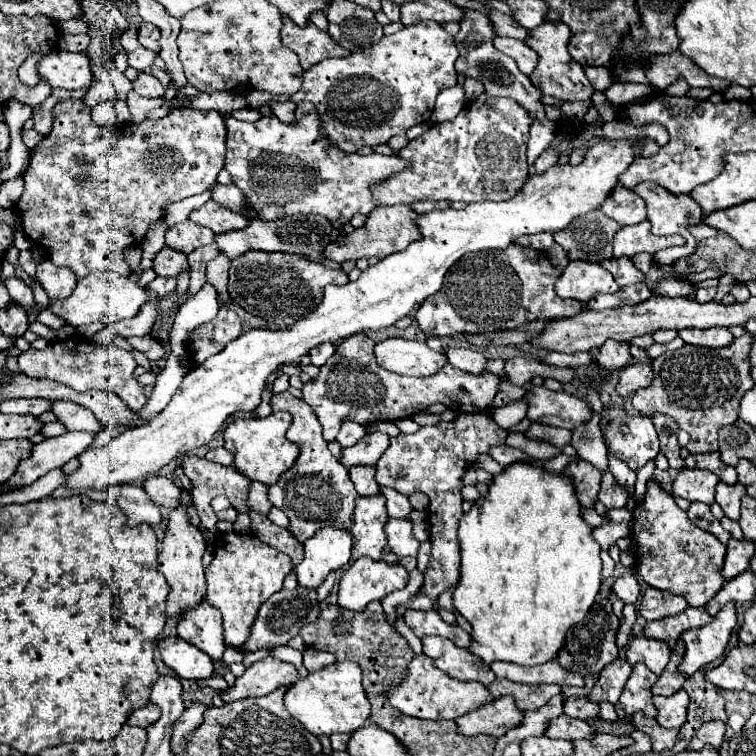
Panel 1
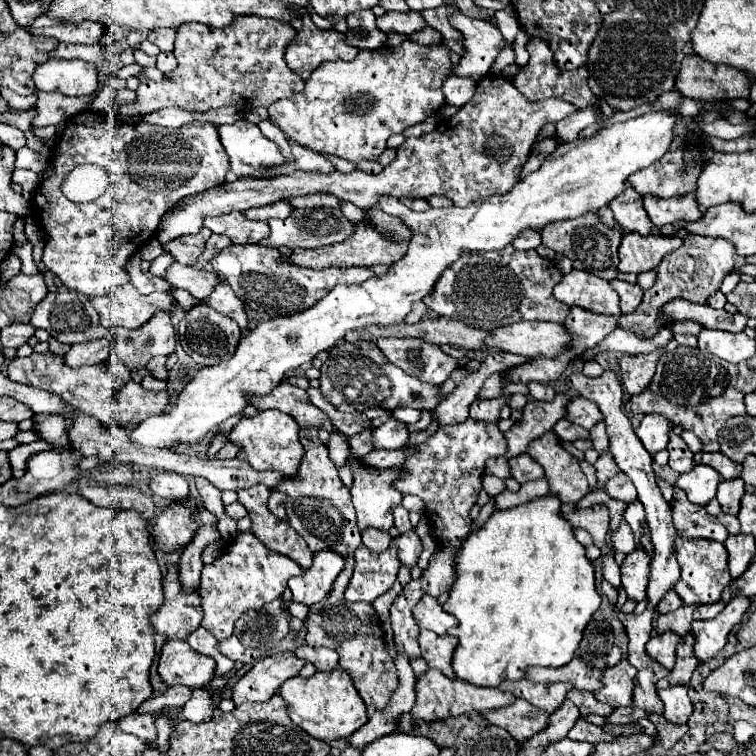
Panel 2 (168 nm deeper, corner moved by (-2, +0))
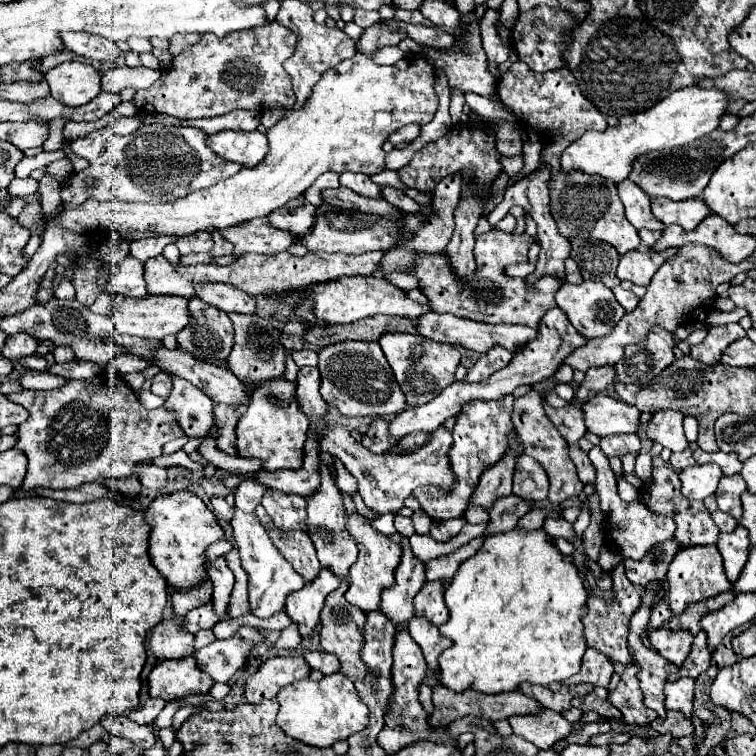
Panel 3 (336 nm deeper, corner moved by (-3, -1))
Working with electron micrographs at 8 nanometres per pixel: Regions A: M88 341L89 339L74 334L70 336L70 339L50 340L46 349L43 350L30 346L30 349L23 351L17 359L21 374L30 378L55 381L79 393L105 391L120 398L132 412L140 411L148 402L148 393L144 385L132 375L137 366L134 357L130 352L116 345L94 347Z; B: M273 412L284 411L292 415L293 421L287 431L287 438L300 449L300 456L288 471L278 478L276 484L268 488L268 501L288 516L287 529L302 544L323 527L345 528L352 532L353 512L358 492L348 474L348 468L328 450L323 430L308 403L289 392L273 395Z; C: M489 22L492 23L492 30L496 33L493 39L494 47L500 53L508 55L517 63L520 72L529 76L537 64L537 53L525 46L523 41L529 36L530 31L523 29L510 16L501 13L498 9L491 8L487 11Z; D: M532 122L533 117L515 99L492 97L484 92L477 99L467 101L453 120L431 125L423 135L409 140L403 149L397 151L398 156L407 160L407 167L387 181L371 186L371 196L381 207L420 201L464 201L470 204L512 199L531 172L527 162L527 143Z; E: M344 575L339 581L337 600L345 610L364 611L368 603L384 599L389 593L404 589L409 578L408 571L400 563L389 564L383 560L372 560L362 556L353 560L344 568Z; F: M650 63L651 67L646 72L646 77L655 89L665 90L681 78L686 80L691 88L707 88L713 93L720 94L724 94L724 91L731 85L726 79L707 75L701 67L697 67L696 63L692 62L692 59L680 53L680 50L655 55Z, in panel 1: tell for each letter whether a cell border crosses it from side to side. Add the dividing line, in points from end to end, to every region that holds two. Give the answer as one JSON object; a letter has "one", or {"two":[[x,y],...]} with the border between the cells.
{"A":"one","B":"one","C":{"two":[[496,34],[515,37],[522,41]]},"D":"one","E":"one","F":"one"}

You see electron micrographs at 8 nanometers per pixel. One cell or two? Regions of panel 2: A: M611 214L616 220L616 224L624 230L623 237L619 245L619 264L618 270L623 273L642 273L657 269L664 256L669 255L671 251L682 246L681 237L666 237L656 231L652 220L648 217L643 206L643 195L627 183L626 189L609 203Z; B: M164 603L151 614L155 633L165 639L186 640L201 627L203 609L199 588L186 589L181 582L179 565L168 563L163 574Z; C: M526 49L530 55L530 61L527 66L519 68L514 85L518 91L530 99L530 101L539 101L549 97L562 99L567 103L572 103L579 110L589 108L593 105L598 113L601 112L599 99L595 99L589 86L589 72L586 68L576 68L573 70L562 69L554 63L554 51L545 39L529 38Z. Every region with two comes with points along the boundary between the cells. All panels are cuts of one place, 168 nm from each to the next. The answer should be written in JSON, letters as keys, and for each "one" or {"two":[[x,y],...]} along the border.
{"A":{"two":[[624,231],[637,230],[643,235],[650,231],[655,231]]},"B":"one","C":"one"}

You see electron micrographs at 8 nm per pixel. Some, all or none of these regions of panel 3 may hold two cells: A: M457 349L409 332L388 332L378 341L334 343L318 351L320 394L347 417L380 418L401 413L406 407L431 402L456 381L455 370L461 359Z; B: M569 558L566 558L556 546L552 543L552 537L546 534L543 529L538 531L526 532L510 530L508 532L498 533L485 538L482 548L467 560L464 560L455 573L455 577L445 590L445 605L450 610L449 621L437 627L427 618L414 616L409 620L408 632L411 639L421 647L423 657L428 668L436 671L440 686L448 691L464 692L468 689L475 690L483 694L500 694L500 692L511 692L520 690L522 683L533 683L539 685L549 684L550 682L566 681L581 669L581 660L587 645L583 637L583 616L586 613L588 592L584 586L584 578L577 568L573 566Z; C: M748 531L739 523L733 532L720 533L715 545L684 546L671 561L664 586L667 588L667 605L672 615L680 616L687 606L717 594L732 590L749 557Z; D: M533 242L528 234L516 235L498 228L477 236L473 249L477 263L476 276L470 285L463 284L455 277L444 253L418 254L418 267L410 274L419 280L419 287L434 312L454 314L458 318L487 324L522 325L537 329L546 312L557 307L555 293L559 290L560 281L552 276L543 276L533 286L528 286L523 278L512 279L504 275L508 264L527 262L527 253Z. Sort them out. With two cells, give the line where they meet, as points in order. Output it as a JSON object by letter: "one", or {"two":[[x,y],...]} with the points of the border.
{"A":{"two":[[378,341],[394,379],[405,397],[406,406]]},"B":{"two":[[439,627],[439,631],[451,641],[451,644],[438,656],[437,671]]},"C":{"two":[[715,545],[721,557],[724,574],[731,585]]},"D":"one"}

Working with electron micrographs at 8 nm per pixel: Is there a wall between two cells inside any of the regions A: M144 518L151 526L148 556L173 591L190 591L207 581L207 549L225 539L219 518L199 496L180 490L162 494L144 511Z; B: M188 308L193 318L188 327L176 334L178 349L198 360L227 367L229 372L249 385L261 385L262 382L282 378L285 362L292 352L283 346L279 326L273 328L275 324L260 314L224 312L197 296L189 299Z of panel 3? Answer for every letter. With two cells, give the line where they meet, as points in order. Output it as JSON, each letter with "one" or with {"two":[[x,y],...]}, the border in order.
{"A":"one","B":{"two":[[230,313],[229,319],[233,327],[233,342],[230,351],[222,360],[222,364]]}}

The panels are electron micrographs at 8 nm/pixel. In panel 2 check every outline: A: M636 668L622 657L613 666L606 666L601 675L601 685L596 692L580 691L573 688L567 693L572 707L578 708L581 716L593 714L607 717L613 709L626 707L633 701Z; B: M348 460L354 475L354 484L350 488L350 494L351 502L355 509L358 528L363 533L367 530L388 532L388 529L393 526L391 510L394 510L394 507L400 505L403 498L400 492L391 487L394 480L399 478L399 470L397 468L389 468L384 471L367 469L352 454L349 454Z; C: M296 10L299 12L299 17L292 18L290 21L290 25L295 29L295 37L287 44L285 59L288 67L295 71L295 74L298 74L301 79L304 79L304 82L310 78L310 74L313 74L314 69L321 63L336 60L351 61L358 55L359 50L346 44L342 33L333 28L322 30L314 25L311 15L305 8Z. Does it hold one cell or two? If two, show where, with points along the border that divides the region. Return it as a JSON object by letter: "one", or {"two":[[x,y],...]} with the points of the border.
{"A":{"two":[[593,692],[596,698],[607,702],[613,708]]},"B":"one","C":"one"}

